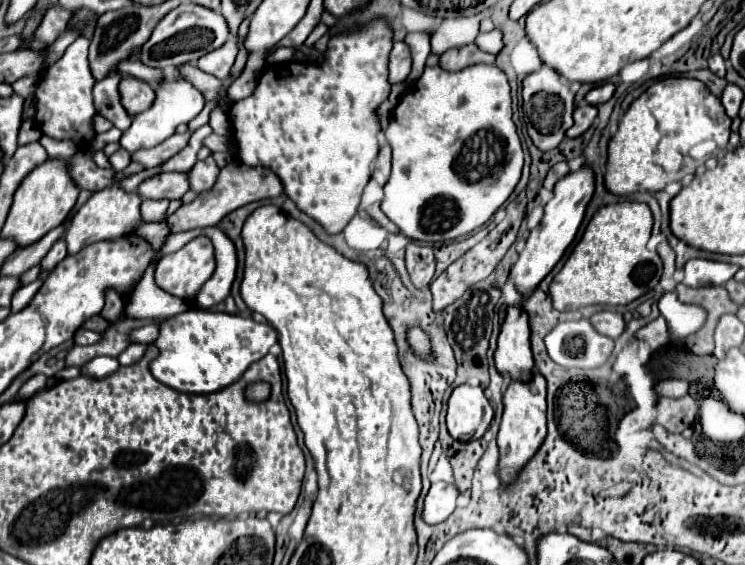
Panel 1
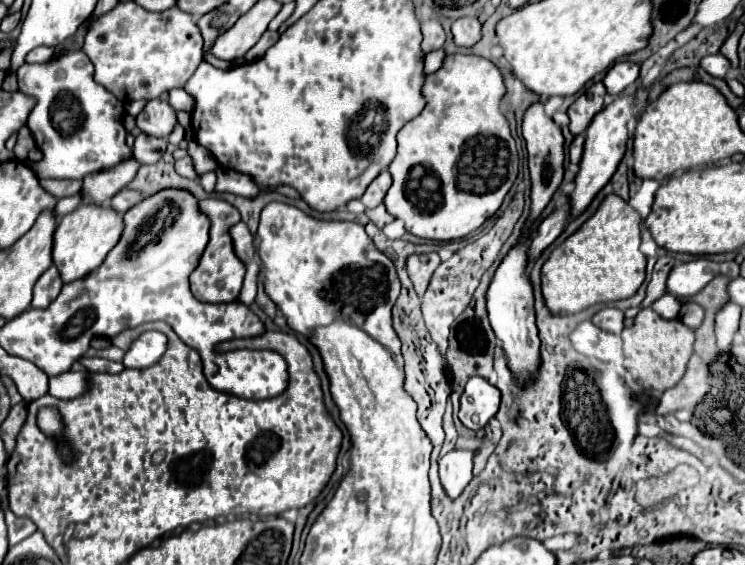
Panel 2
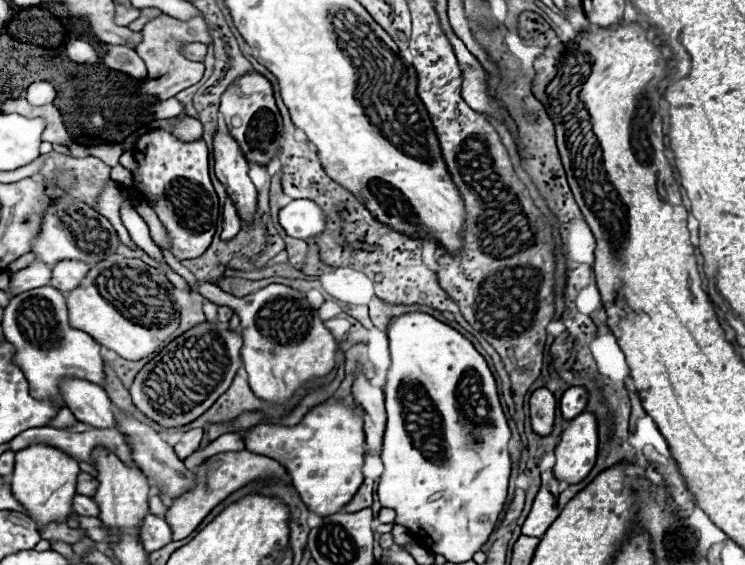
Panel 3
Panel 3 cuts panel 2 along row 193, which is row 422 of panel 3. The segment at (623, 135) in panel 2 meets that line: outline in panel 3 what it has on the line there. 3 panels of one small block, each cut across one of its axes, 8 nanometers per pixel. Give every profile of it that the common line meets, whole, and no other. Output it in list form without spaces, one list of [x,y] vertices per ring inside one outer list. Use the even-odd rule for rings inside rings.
[[[582,412],[562,432],[556,446],[556,464],[552,468],[560,482],[578,484],[596,464],[598,420],[592,412]]]

